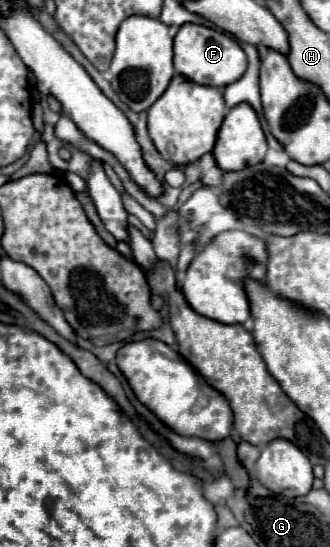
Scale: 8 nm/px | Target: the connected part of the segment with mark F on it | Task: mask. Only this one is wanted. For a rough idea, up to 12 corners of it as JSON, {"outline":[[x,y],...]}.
{"outline":[[181,25],[175,71],[199,85],[225,87],[247,55],[225,31]]}

